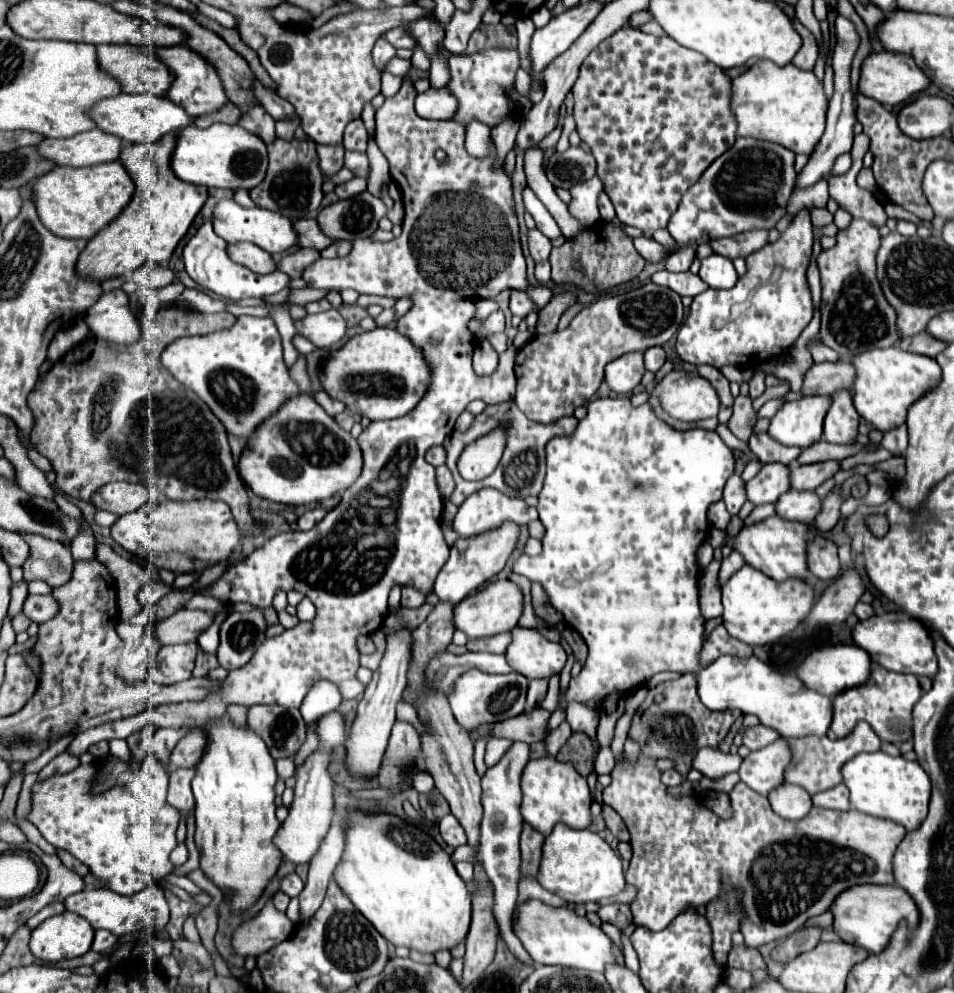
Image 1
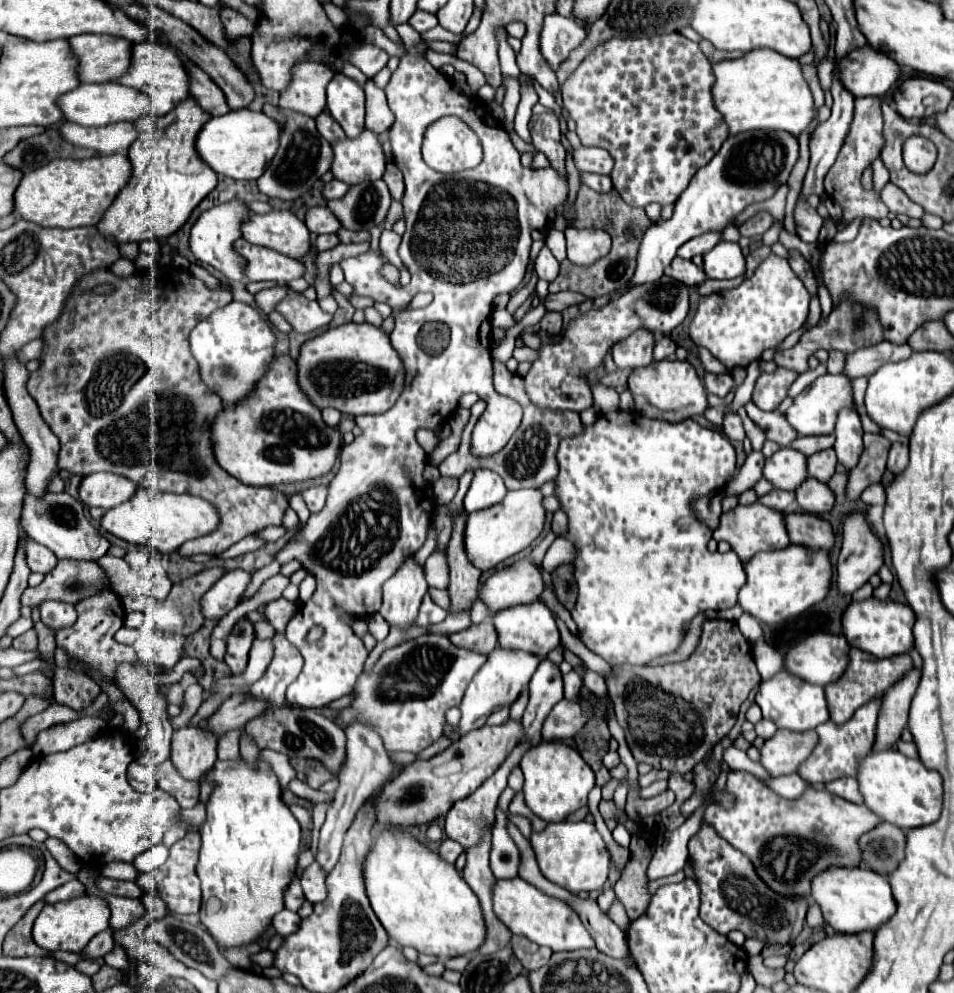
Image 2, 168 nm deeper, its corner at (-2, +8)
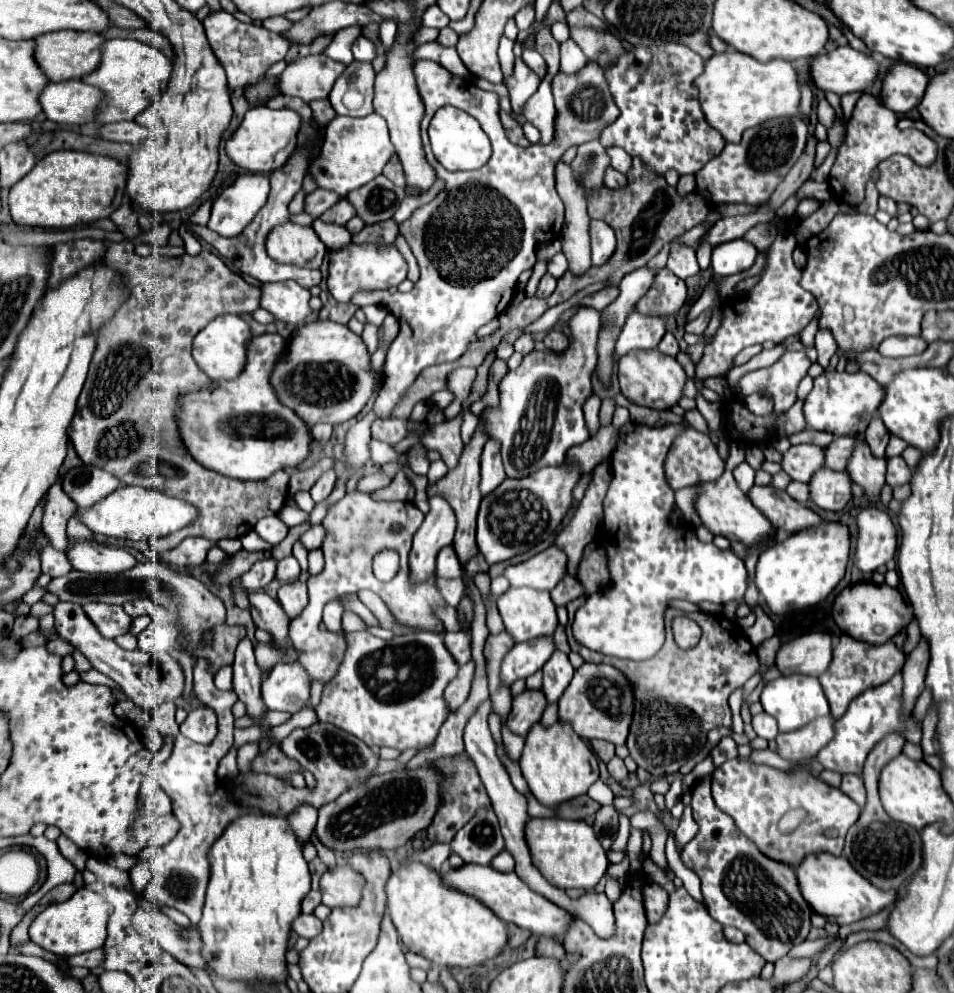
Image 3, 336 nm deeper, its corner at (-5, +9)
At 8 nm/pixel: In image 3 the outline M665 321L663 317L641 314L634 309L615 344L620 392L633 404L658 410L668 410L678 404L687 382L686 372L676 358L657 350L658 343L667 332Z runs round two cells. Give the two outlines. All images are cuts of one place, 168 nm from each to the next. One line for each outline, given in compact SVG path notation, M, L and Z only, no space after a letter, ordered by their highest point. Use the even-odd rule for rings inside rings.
M638 310L630 312L622 333L615 344L617 357L629 350L653 350L667 332L665 318L641 314Z
M657 348L653 350L629 350L618 358L618 382L624 398L638 406L668 410L678 404L683 395L687 375L673 356L667 356Z

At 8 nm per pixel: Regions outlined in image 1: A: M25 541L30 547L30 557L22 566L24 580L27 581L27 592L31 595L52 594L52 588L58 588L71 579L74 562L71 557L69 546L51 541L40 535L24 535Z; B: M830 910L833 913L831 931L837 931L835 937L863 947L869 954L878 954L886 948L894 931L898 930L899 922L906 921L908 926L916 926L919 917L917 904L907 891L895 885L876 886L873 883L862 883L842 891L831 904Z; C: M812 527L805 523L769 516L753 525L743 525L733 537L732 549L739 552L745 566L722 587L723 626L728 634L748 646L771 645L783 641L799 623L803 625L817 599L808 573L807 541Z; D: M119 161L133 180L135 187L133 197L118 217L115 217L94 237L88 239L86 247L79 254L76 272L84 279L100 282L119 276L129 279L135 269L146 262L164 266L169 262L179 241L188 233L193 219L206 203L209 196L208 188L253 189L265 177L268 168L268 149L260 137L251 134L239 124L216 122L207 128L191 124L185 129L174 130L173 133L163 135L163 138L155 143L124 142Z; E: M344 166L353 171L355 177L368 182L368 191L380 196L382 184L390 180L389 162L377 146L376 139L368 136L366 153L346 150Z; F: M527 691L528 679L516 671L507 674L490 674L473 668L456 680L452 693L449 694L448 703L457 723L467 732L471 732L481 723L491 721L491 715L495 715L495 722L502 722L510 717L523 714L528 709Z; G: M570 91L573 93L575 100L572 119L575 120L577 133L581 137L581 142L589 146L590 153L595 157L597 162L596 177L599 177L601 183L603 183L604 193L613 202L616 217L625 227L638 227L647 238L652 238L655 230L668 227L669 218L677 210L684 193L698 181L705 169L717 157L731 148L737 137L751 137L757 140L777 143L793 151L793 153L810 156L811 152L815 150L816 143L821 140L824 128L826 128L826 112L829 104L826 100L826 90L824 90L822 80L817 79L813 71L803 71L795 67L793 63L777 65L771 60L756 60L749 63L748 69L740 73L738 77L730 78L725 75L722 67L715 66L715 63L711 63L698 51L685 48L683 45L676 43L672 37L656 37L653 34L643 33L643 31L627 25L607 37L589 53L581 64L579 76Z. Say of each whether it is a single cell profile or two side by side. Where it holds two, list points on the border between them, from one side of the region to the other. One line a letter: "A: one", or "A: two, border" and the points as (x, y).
A: two, border (27, 581), (39, 579), (52, 587)
B: one
C: two, border (745, 564), (750, 564), (776, 581), (784, 581), (790, 577), (811, 580)
D: two, border (180, 130), (171, 153), (171, 171), (184, 181), (207, 188)
E: two, border (366, 153), (369, 163), (367, 180)
F: one
G: two, border (731, 78), (729, 108), (735, 119), (735, 134), (737, 136)

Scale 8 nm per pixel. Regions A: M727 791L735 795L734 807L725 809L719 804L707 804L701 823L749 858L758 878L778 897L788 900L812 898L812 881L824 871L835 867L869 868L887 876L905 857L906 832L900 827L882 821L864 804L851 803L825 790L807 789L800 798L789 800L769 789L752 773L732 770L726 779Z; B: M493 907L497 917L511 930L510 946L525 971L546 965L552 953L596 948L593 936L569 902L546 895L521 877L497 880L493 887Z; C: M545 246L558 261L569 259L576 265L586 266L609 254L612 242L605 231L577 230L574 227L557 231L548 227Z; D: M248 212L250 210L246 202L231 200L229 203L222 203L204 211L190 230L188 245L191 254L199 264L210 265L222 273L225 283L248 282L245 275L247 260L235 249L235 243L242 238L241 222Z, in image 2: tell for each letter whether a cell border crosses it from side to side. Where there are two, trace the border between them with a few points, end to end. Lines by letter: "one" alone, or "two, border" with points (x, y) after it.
A: two, border (882, 821), (859, 840), (859, 847), (862, 853), (860, 865)
B: two, border (512, 934), (524, 935), (536, 944), (546, 946), (552, 952)
C: two, border (564, 231), (565, 245), (566, 258)
D: one

